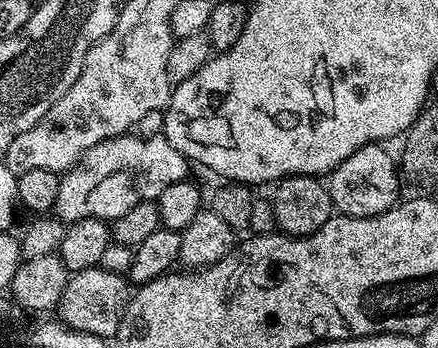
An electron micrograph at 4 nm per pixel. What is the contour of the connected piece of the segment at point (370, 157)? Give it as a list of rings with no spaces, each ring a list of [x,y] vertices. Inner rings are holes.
[[[383,144],[367,145],[350,159],[343,161],[338,168],[332,170],[327,178],[328,194],[332,200],[332,208],[337,214],[350,217],[373,217],[385,211],[401,200],[398,161],[384,150]],[[397,173],[397,174],[396,174]]]

